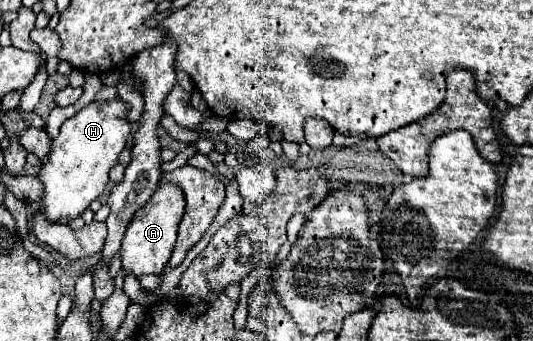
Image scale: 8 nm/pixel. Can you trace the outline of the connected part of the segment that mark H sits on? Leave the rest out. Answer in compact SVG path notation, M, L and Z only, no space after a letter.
M120 97L112 101L92 101L62 125L60 135L52 141L48 161L42 163L38 171L38 179L44 183L44 199L38 203L38 209L50 221L68 223L80 217L82 211L102 195L110 169L118 165L118 155L134 133L128 121L128 109L130 105Z

